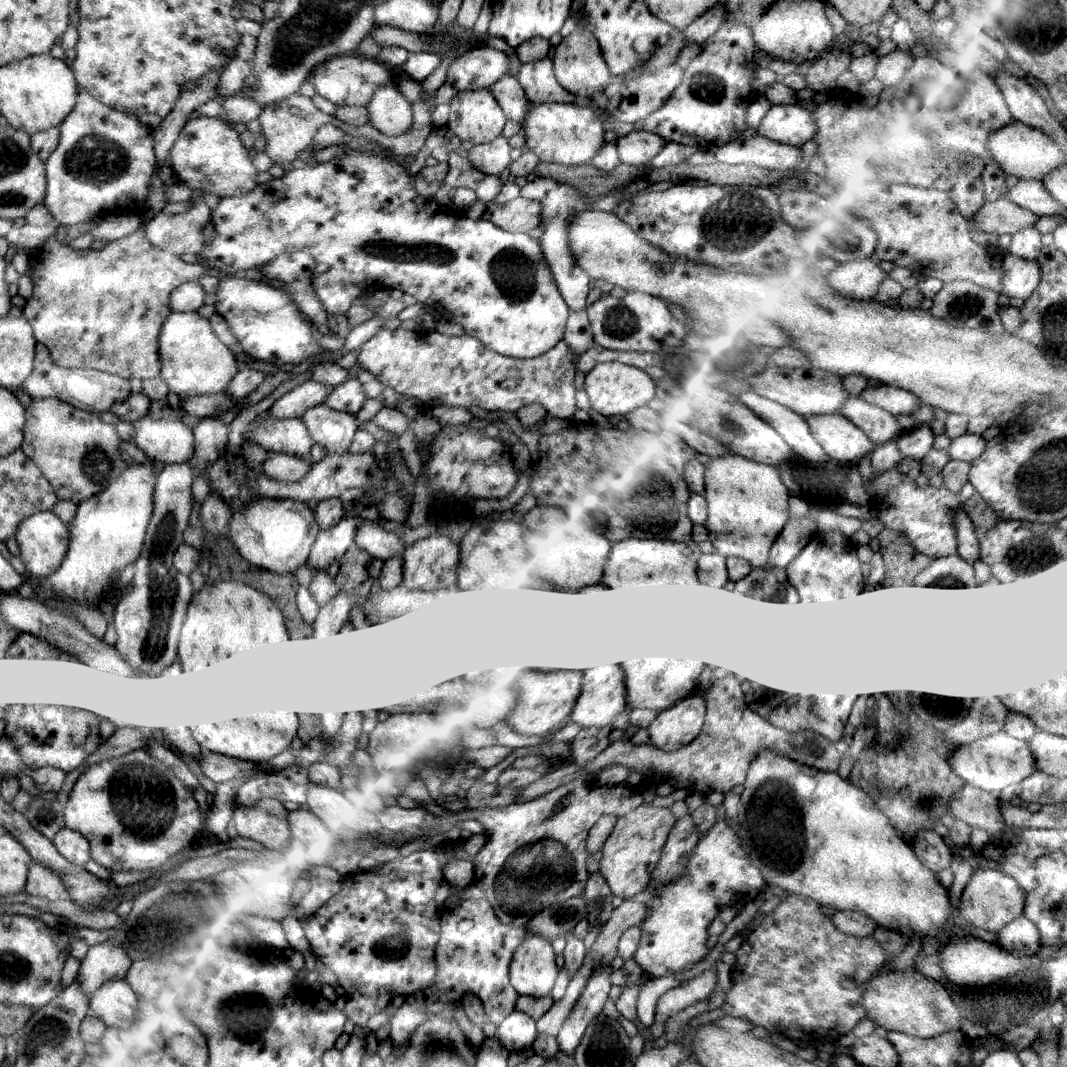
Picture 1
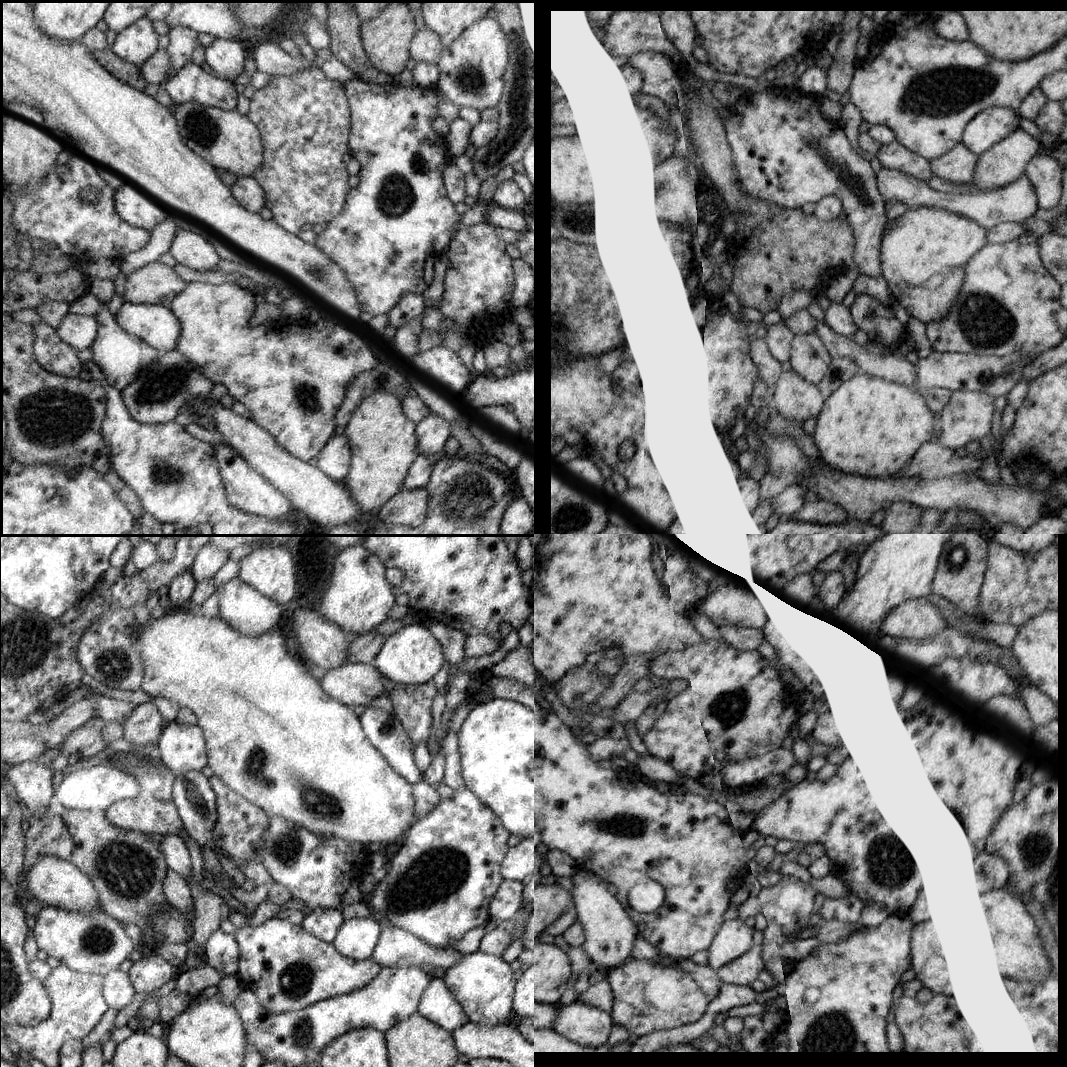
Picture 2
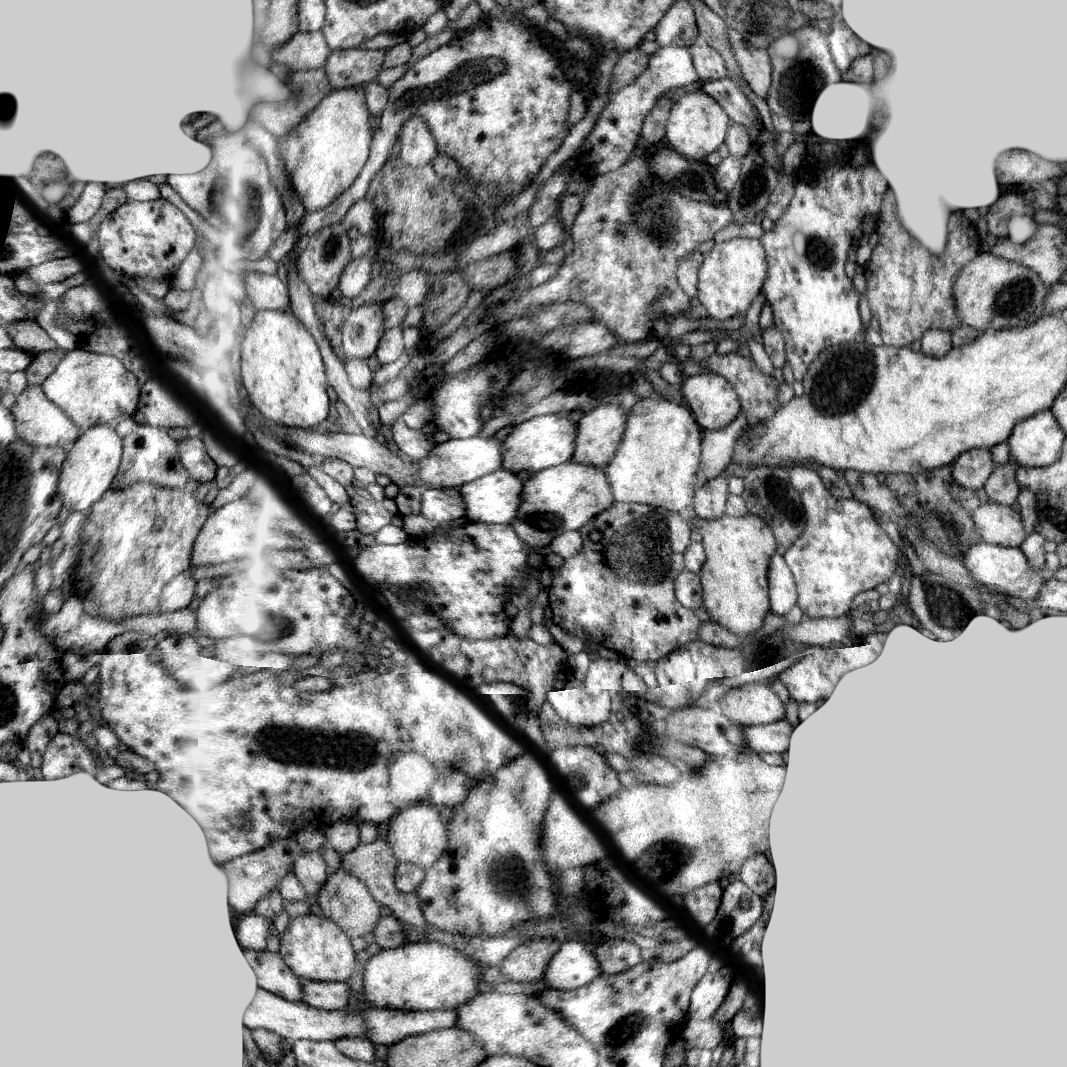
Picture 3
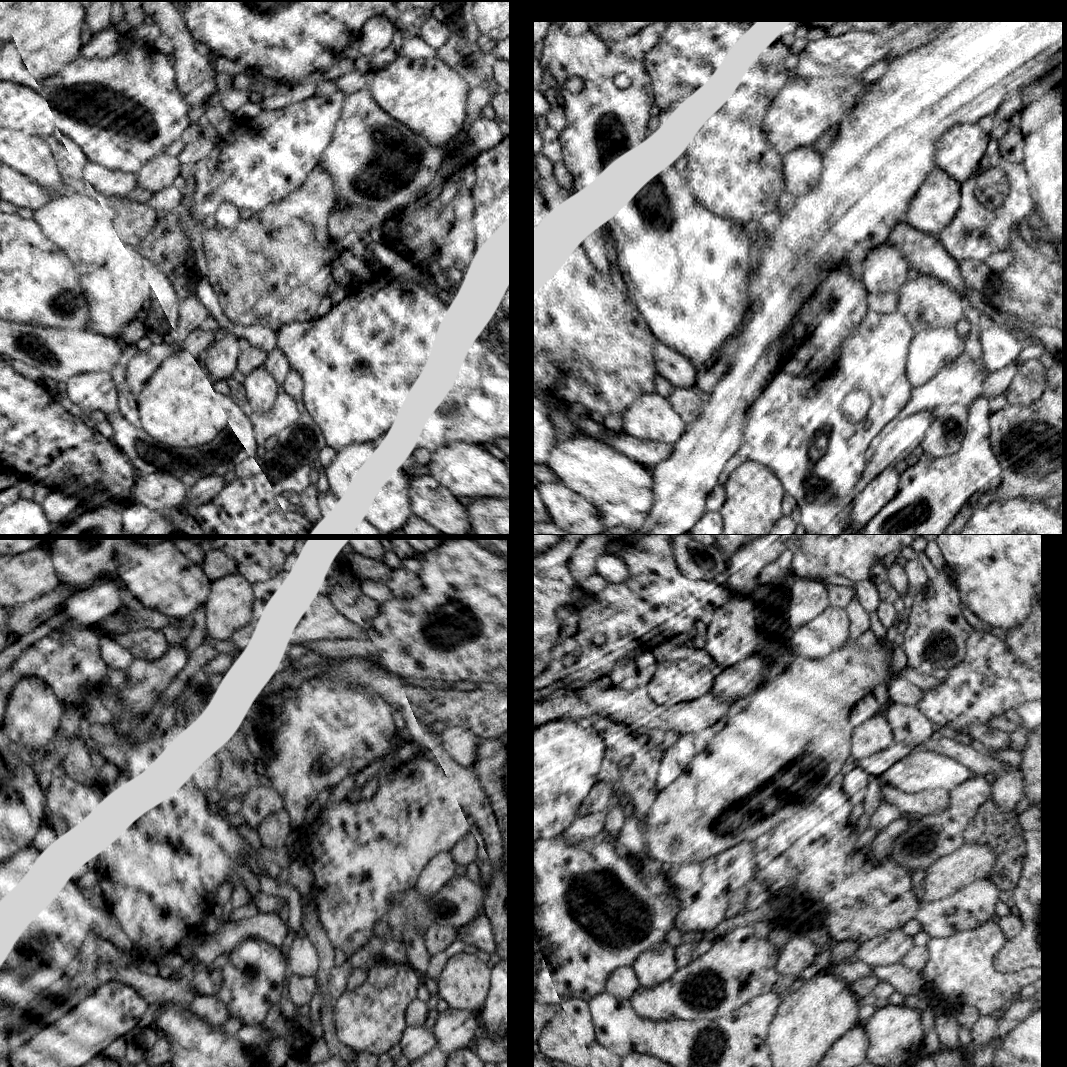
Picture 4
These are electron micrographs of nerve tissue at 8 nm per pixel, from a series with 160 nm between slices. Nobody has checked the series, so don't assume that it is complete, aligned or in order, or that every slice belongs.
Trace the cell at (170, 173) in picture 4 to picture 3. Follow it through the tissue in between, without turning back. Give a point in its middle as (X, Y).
(347, 69)

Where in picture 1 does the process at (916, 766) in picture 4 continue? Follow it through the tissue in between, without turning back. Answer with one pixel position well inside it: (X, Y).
(1001, 217)

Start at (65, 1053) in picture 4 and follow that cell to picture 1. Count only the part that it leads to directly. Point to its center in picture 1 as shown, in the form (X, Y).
(36, 93)

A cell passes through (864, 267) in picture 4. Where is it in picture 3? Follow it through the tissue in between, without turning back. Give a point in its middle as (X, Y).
(970, 469)

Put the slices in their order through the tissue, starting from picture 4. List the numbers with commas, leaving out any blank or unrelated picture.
4, 2, 3, 1

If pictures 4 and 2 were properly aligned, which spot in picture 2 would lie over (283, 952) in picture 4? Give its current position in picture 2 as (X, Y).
(762, 939)

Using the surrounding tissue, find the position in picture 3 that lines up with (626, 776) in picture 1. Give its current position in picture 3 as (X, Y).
(689, 340)

